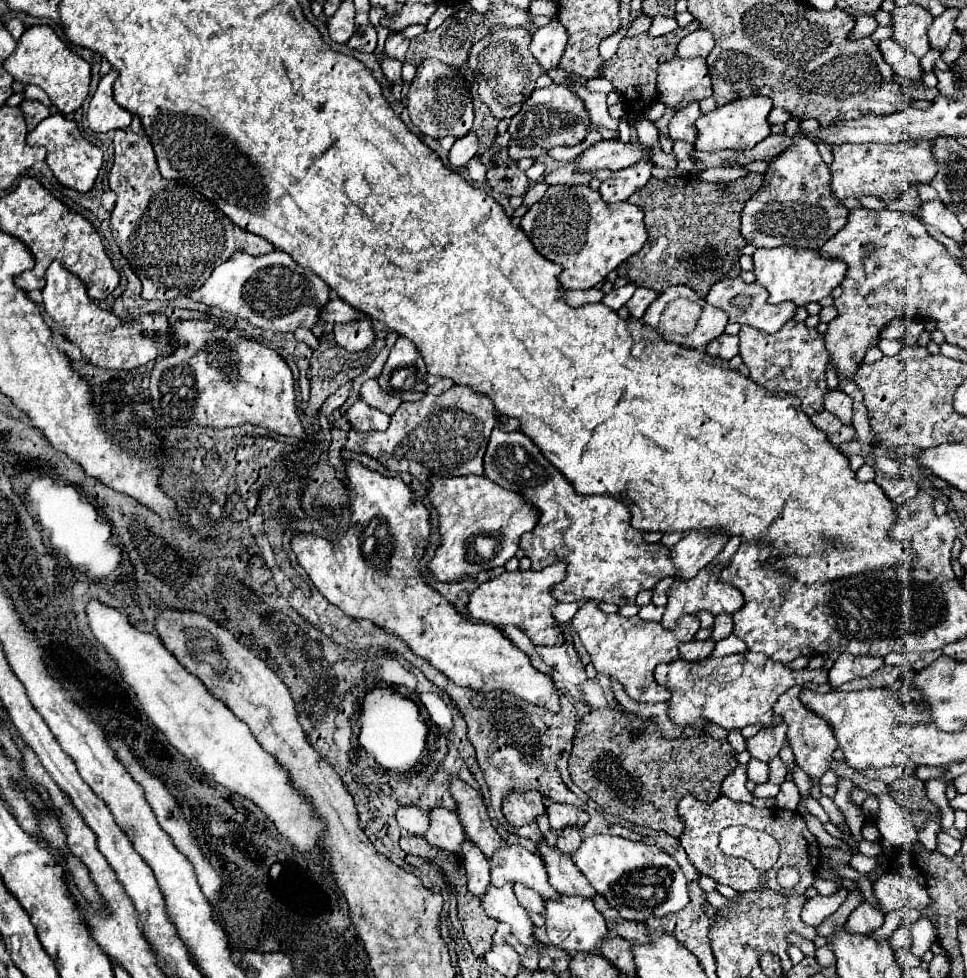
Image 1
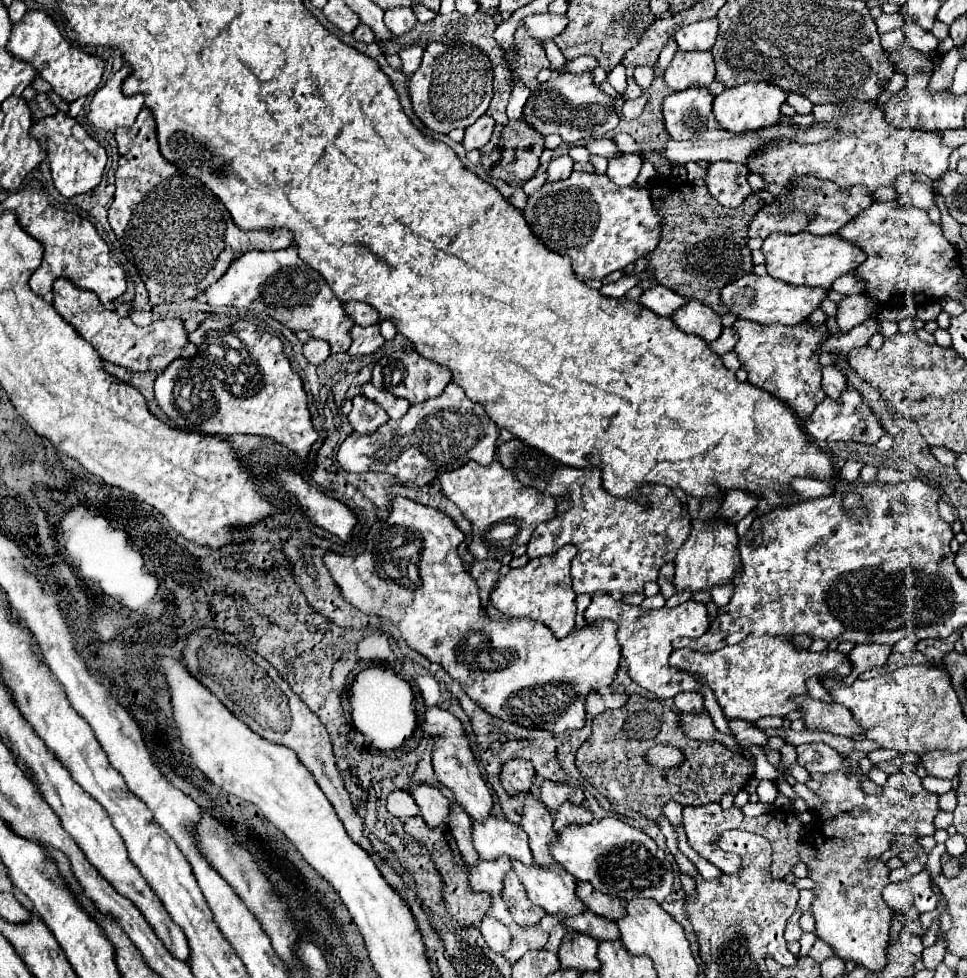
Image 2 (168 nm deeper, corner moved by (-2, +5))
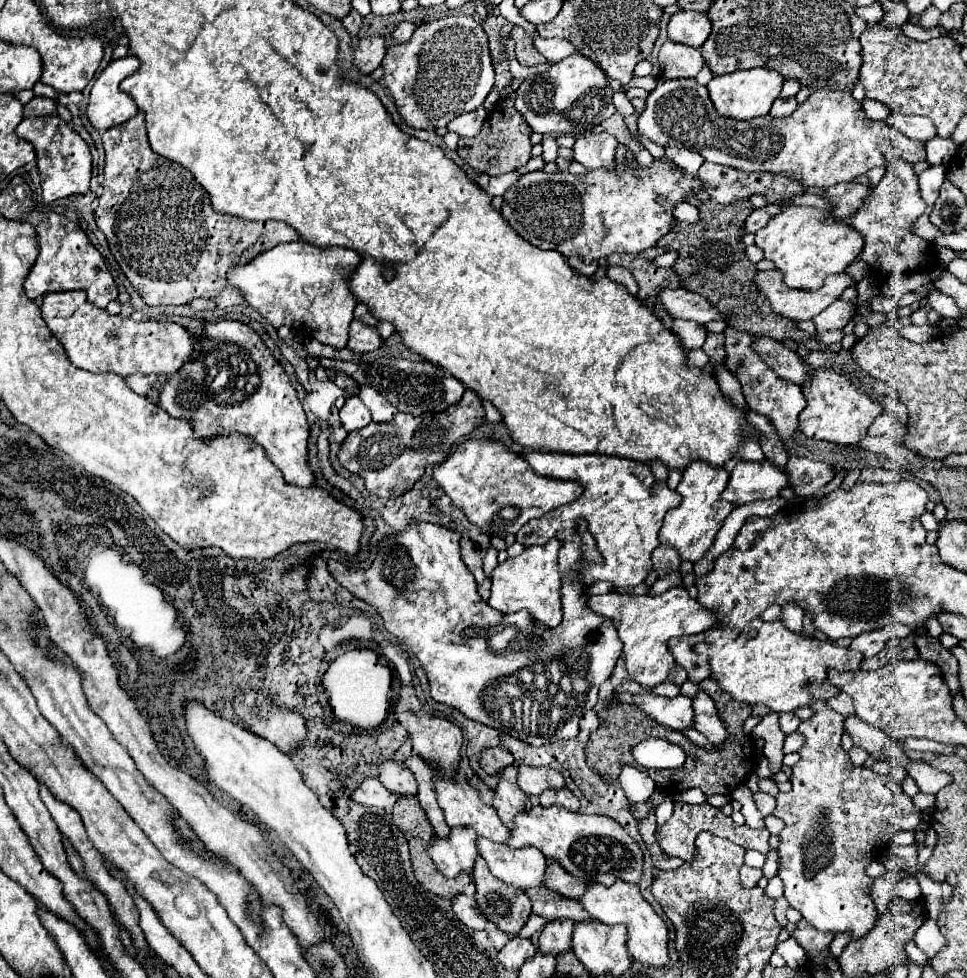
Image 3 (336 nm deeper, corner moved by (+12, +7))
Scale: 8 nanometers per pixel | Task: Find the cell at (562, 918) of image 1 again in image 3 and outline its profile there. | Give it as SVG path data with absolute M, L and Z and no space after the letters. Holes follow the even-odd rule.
M478 837L478 849L480 855L486 859L492 875L502 879L504 883L510 883L512 887L524 891L544 885L546 857L542 855L542 851L536 851L534 847L512 849L484 837Z

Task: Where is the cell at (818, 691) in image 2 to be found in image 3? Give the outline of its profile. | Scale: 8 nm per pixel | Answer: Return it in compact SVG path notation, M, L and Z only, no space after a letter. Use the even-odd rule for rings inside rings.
M824 701L810 704L815 713L797 732L806 737L806 745L800 749L800 761L792 767L792 791L778 793L774 815L780 817L786 827L780 833L780 879L784 883L784 897L790 905L802 913L802 917L822 933L850 933L852 939L862 939L876 919L876 907L870 897L874 879L866 875L866 867L876 859L878 845L886 845L902 829L916 829L922 821L922 811L904 793L902 785L894 783L890 775L878 775L866 767L856 767L848 753L840 747L844 733L844 715L834 713Z

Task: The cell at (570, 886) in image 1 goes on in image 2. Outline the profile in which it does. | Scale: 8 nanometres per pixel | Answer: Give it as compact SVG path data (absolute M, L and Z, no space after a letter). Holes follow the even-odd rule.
M526 795L520 817L522 817L520 827L530 837L530 849L532 849L534 861L538 865L554 865L552 855L548 853L548 843L552 841L552 833L554 833L554 829L552 829L554 821L552 821L546 805L542 801Z

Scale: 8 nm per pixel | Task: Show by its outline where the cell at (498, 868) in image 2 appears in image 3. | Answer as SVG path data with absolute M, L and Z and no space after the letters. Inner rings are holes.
M452 829L448 839L434 839L428 853L440 873L446 877L472 873L474 863L480 857L476 833L472 829Z

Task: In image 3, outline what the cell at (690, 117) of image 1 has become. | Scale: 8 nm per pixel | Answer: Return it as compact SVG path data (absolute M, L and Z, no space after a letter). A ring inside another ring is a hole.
M672 79L662 81L646 99L646 109L638 119L638 131L650 141L662 147L682 147L698 151L706 161L730 165L738 171L766 171L772 175L788 175L788 179L798 179L802 185L830 187L836 183L850 183L858 175L866 175L872 167L888 167L894 159L906 159L908 163L926 161L926 147L918 140L904 137L900 131L884 121L872 121L866 117L862 105L850 95L850 91L828 91L820 89L812 93L806 103L802 103L788 117L762 115L750 121L736 121L720 117L708 97L708 89L698 85L696 79Z

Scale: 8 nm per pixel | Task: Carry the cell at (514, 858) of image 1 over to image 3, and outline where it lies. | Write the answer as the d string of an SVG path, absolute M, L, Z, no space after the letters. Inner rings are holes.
M434 769L434 783L436 783L436 793L438 793L438 803L444 809L444 817L450 829L454 827L470 827L474 829L478 835L496 841L496 843L508 843L510 839L510 829L498 819L498 813L494 811L494 807L484 805L478 797L478 791L474 787L470 787L468 783L458 783L458 781L446 781L440 777L440 773Z

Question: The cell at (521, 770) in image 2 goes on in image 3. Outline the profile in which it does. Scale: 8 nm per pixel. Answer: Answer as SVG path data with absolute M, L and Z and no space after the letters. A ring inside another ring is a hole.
M492 747L480 753L480 767L488 773L488 775L496 775L502 773L506 767L514 765L514 757L510 755L508 749L502 747Z

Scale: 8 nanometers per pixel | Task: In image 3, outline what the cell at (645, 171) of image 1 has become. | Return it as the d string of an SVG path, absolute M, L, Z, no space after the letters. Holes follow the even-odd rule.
M590 133L586 137L576 139L574 159L582 163L588 171L616 167L616 149L618 141L610 133Z

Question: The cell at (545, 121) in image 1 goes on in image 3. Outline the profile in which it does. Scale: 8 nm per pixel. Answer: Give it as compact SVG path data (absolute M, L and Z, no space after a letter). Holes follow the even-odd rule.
M572 55L560 63L554 63L546 77L526 79L516 89L514 107L518 113L522 113L530 129L536 133L542 135L570 133L574 137L582 137L584 133L600 125L604 119L612 117L616 109L610 99L612 89L608 87L604 71L600 71L594 61L582 55Z

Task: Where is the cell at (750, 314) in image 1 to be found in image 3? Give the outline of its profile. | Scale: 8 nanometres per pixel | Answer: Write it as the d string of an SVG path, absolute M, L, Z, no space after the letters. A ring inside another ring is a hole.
M758 271L756 277L754 277L754 285L768 299L768 303L770 303L770 307L772 307L774 313L778 313L780 317L786 317L786 319L804 321L804 319L814 319L820 311L824 311L830 303L834 303L840 297L840 293L846 287L852 285L852 279L846 273L830 275L820 289L816 289L816 291L802 291L802 289L790 289L790 287L786 287L782 283L782 275L778 271Z

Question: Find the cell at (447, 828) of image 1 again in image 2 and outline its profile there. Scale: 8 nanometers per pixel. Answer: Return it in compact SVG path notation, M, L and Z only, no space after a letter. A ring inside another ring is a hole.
M412 783L410 795L414 797L416 805L420 807L420 815L424 817L426 825L448 825L448 797L432 785L426 783Z

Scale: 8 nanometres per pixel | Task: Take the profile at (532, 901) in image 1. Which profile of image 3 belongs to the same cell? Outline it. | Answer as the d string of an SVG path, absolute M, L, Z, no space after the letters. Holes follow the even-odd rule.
M478 859L472 875L476 877L476 901L486 919L504 933L518 935L532 913L528 895L496 879L484 859Z

